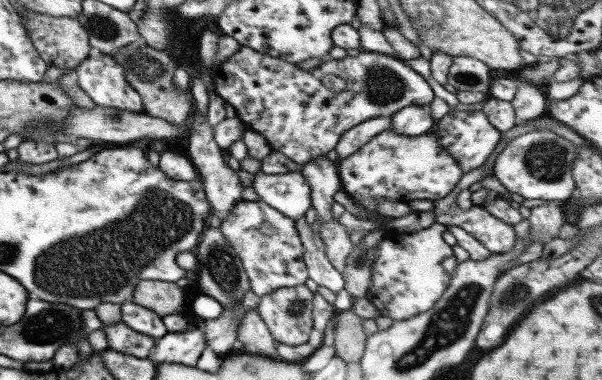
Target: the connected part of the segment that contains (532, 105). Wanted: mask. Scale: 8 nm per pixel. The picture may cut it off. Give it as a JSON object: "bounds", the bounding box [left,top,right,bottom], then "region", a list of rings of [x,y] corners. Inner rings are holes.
{"bounds":[510,75,549,121],"region":[[[511,75],[511,79],[517,84],[515,97],[510,101],[517,119],[527,121],[547,115],[549,100],[546,98],[545,89],[518,79],[518,75],[516,79]]]}

